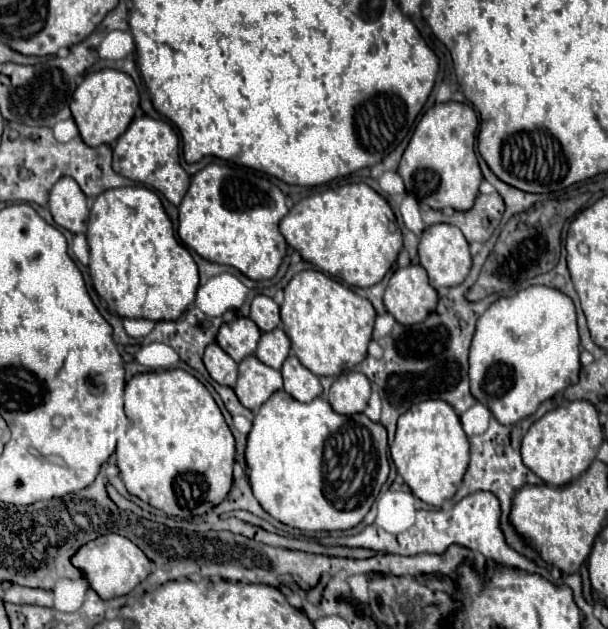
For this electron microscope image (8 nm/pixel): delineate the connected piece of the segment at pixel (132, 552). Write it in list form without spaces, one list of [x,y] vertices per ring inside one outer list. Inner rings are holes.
[[[110,533],[102,535],[84,547],[78,549],[78,553],[72,557],[72,563],[84,571],[84,577],[88,579],[90,587],[102,597],[102,599],[114,599],[128,595],[138,583],[142,583],[152,573],[152,561],[144,555],[140,547],[136,547],[130,539]]]

